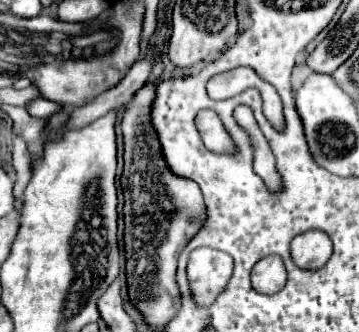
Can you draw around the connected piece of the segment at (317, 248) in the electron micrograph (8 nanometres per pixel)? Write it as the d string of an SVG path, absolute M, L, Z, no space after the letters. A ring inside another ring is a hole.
M305 232L305 234L299 234L295 238L295 242L291 242L291 256L295 258L297 266L301 268L309 268L309 270L315 270L315 268L321 268L331 252L333 252L333 246L329 242L329 236L325 232ZM293 246L297 246L297 252L293 256Z

